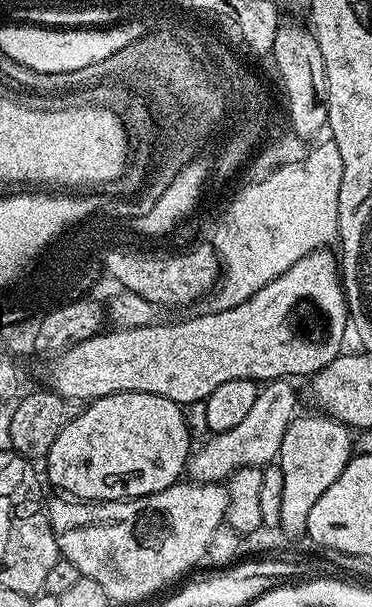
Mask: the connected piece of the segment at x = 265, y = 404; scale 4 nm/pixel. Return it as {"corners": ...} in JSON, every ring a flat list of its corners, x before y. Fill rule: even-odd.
{"corners":[[290,379,264,383,257,394,257,402,253,402,253,410,249,410,248,416,238,426,216,432,202,441,189,460,190,479,200,484,218,484,239,468,257,468,272,463,281,450,285,430,289,430,297,415,295,407,299,404,299,396,291,384,294,383]]}

